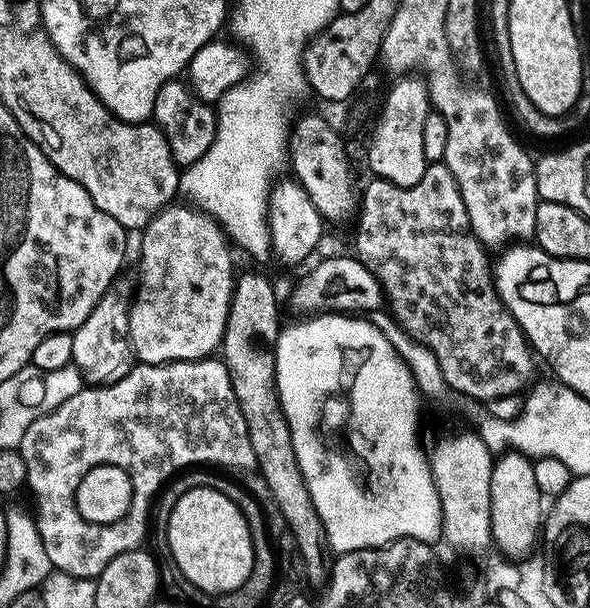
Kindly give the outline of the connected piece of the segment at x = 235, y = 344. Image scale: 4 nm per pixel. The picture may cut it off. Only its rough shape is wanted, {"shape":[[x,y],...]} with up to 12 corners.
{"shape":[[236,276],[219,351],[256,470],[299,545],[327,575],[325,530],[277,396],[272,281]]}

